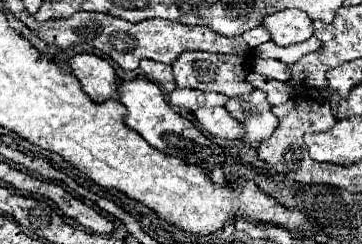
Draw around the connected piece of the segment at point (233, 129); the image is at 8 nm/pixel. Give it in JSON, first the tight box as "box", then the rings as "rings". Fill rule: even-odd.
{"box":[193,106,243,140],"rings":[[[201,106],[193,112],[193,116],[199,122],[199,126],[209,134],[229,140],[241,140],[243,126],[239,126],[239,122],[231,118],[231,114],[223,106],[215,106],[215,108]]]}

